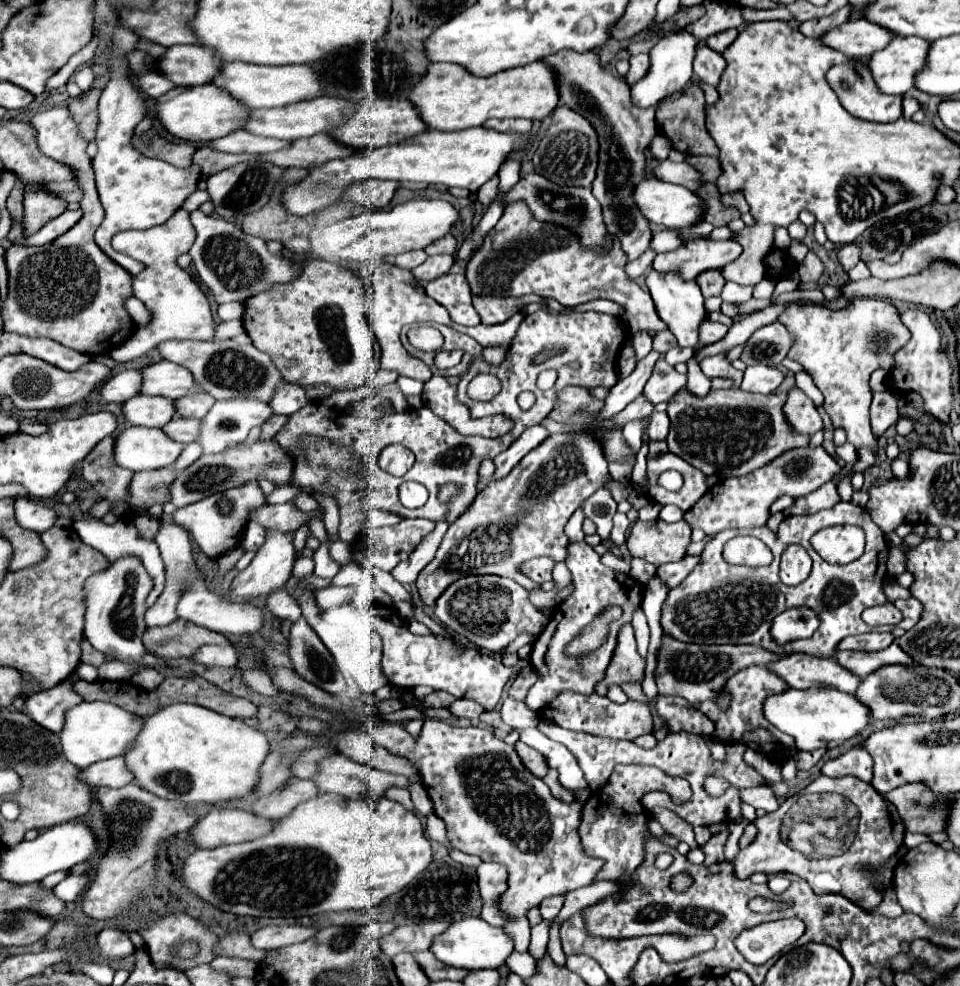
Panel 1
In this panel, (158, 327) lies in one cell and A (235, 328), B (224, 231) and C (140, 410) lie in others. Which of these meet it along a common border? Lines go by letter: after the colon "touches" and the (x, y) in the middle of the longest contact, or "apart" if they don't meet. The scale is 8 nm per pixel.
A: touches (215, 330)
B: touches (194, 231)
C: apart

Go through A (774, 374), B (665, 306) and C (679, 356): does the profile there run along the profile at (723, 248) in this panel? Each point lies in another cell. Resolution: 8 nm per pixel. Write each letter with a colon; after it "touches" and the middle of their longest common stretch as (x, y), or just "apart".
A: apart
B: touches (673, 271)
C: apart

